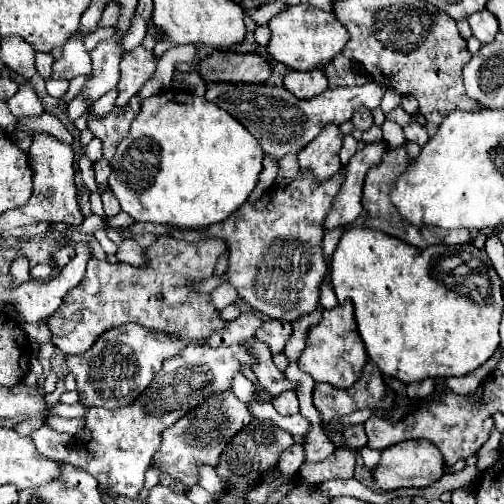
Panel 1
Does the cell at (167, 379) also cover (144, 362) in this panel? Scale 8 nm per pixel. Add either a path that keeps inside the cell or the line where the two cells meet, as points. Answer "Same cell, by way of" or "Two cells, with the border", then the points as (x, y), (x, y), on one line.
Two cells, with the border (85, 407), (100, 407), (113, 410), (131, 404), (149, 387), (153, 377), (159, 373), (167, 359), (177, 356), (184, 348), (197, 343)

